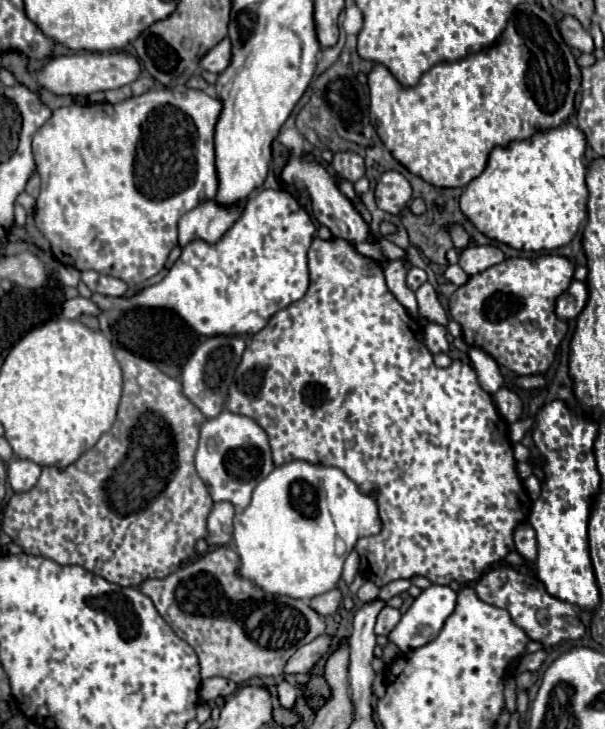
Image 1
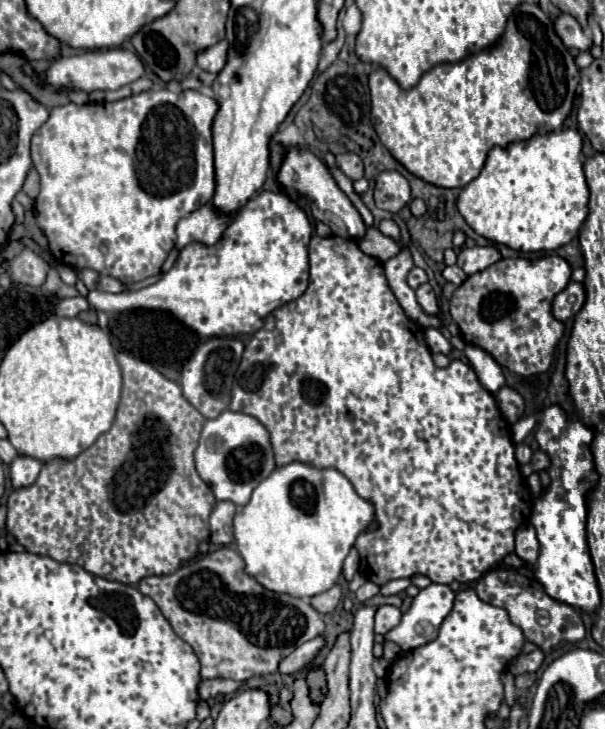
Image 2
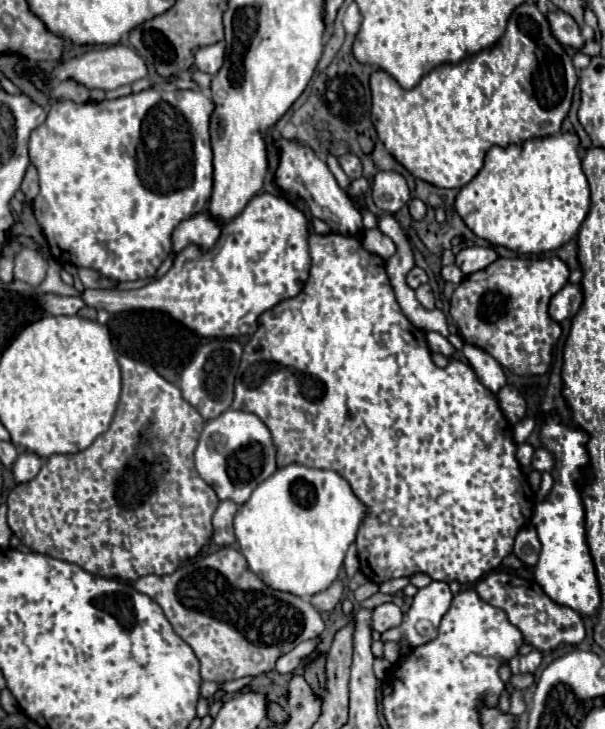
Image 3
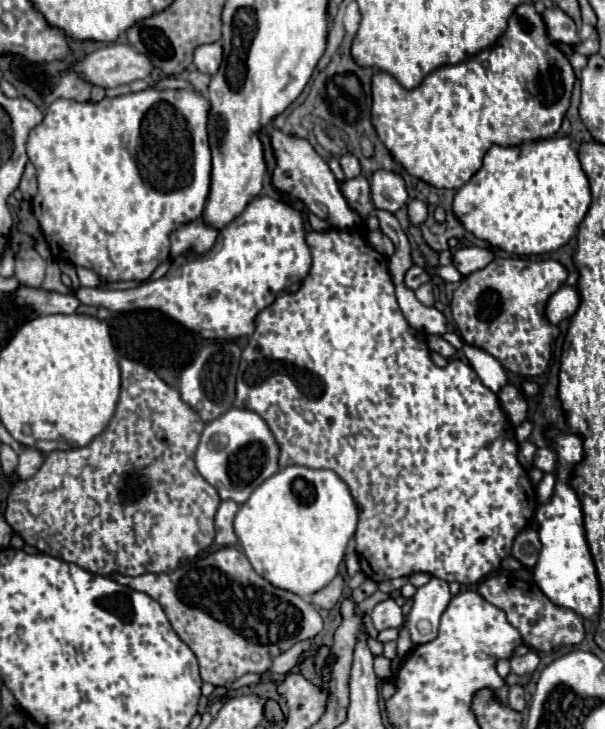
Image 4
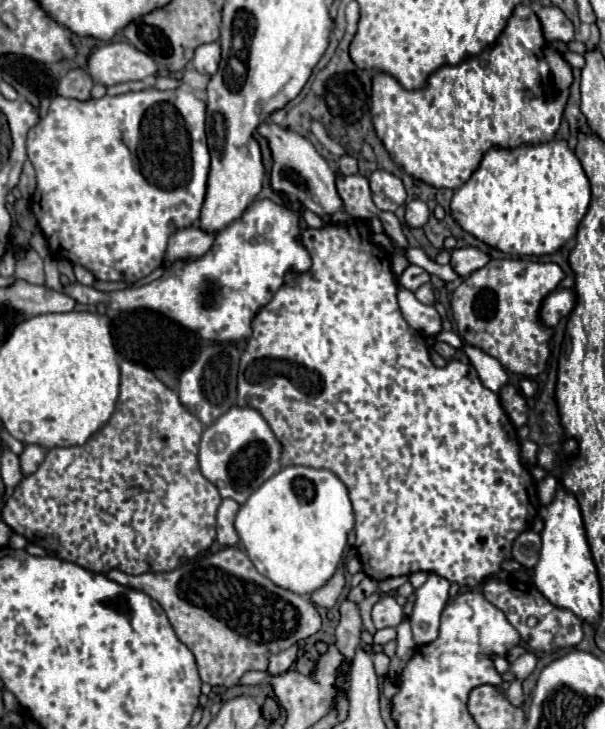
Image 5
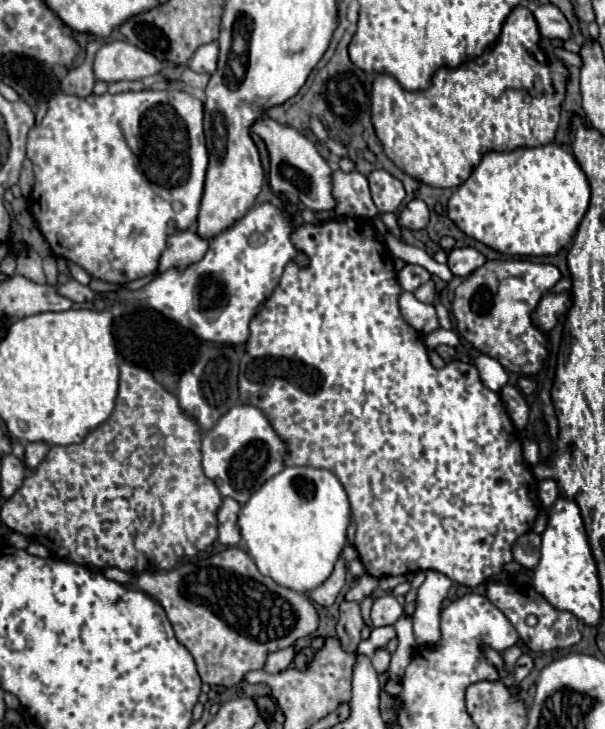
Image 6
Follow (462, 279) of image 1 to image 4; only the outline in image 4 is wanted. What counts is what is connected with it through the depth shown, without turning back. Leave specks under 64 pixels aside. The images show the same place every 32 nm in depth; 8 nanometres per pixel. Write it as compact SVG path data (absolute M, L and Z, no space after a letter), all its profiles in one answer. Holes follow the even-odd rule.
M450 264L450 266L440 266L440 268L438 268L438 276L440 276L442 280L446 280L446 282L460 282L460 280L462 280L462 274L458 272L458 268L456 268L454 264Z

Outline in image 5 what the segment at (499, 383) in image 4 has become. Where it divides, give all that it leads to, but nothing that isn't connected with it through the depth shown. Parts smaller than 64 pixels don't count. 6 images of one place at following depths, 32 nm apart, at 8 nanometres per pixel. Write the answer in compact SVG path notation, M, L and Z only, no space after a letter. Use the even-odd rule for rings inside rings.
M464 346L464 354L470 358L472 366L476 368L482 384L486 388L490 388L492 392L500 392L500 388L508 382L508 376L506 376L506 370L502 368L502 364L488 356L486 352L482 352L480 348L474 348L474 346Z

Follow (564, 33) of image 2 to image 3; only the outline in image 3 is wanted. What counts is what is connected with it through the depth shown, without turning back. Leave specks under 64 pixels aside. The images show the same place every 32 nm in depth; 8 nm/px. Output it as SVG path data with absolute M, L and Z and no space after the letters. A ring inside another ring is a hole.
M550 12L548 20L552 24L552 34L564 46L570 46L570 48L576 48L576 50L584 48L586 38L580 34L580 28L578 28L578 24L574 22L572 16L568 16L566 12Z

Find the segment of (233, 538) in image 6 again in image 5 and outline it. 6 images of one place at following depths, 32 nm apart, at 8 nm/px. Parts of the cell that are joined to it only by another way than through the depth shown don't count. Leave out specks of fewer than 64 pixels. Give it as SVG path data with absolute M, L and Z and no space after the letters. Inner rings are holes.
M222 500L218 514L216 514L216 542L222 546L236 546L238 544L238 536L234 530L234 518L238 512L238 504L234 500Z

